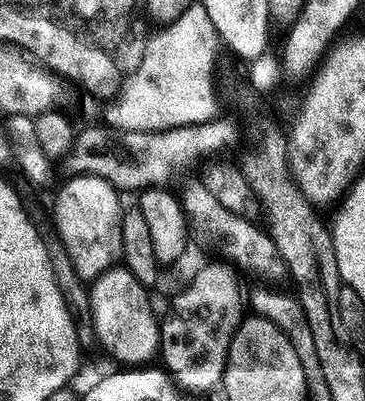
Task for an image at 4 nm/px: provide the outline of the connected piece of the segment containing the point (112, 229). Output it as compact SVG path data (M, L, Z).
M75 174L65 181L54 198L52 225L72 260L72 268L76 268L82 281L89 284L105 270L119 265L124 205L118 199L119 191L108 180L100 180L100 176Z

